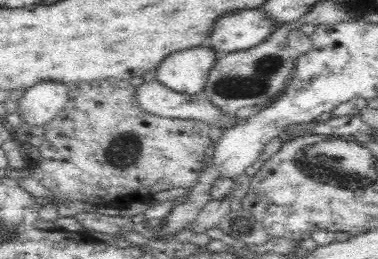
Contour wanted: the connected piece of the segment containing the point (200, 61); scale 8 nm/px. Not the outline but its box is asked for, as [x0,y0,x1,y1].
[155,46,218,93]

